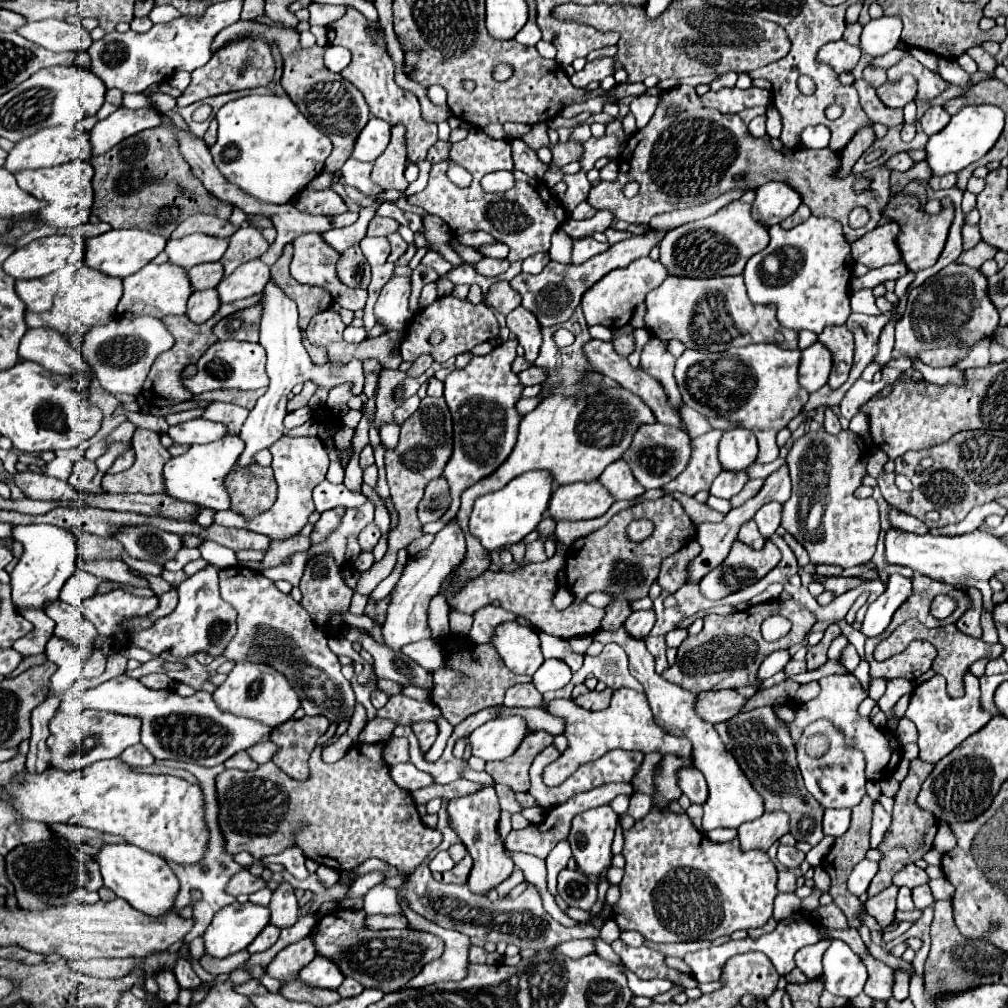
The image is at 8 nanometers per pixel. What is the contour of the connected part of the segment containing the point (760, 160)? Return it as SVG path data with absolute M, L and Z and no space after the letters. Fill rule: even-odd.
M676 87L670 89L666 93L660 95L660 105L654 113L654 117L650 119L650 123L644 129L638 129L630 141L636 141L634 145L628 143L628 147L622 151L620 155L620 169L618 169L618 177L614 182L601 181L596 183L588 193L587 202L596 210L608 209L616 219L622 219L626 223L644 223L648 225L650 219L658 213L666 213L666 211L674 211L674 209L686 209L686 207L694 207L700 203L708 203L712 199L716 199L718 195L724 195L726 191L736 189L736 181L732 181L732 177L740 171L746 171L748 175L754 177L754 181L748 181L746 187L748 191L756 191L758 187L762 187L764 183L770 181L784 181L790 183L802 197L802 203L810 207L812 215L816 217L832 217L836 221L842 223L844 227L844 235L846 239L852 243L858 237L862 237L864 233L872 231L874 227L878 227L880 219L882 219L882 211L888 205L890 199L890 189L888 189L888 179L890 179L890 171L884 167L874 167L870 171L864 173L864 177L870 181L870 187L864 193L856 193L854 191L854 181L858 177L854 177L852 173L846 179L836 179L834 173L840 167L840 159L834 155L834 151L826 149L784 149L780 145L778 139L772 137L762 137L762 139L754 139L746 125L740 121L738 115L724 115L718 109L710 109L700 105L700 101L696 99L696 93L692 87ZM668 107L676 107L678 113L668 115ZM636 179L640 183L640 193L632 199L626 199L624 193L620 191L620 187L628 181ZM854 199L856 199L856 207L866 207L870 211L870 221L862 227L862 229L852 229L848 225L848 215L854 209Z

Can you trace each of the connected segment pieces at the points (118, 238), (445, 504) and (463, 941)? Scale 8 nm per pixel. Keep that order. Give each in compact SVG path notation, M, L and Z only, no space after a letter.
M110 229L104 235L86 239L86 251L84 251L84 259L82 265L102 271L110 277L128 277L132 273L136 273L140 267L144 267L146 263L150 263L160 251L164 251L166 239L150 233L150 231L142 231L142 229Z
M444 477L434 479L426 485L426 493L418 505L418 519L420 523L438 521L450 507L450 493L448 483Z
M400 899L398 903L400 903L402 913L408 917L410 927L434 933L444 941L442 957L432 961L432 963L428 963L420 971L420 975L416 975L406 987L424 987L424 985L438 983L438 981L460 981L468 971L466 967L468 967L470 939L466 935L462 935L460 931L444 929L444 927L438 927L438 923L430 923L426 919L418 917L416 911L410 911L410 905L404 899Z

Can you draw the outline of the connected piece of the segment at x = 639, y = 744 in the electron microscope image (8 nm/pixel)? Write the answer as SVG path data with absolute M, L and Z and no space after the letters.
M518 683L510 687L504 703L514 707L542 707L550 715L554 713L554 717L560 717L566 721L564 735L568 739L568 749L556 761L548 765L543 773L543 781L549 787L560 785L580 765L596 761L612 749L642 751L642 753L674 753L678 757L690 757L690 751L692 751L692 745L688 739L668 735L662 727L656 725L644 693L638 693L626 687L614 691L612 701L604 711L586 711L578 707L572 699L552 699L550 703L546 703L542 699L542 693L534 687L534 683Z

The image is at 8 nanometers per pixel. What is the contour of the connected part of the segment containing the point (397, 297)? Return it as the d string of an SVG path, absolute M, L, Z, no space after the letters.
M392 277L384 285L374 305L374 315L386 333L406 331L408 323L414 319L414 315L408 309L408 297L410 297L410 279Z

